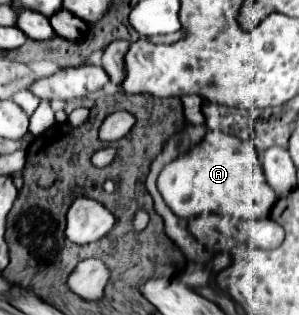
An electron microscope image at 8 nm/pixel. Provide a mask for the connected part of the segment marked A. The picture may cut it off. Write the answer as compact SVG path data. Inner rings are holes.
M208 132L198 146L170 162L158 176L158 190L170 210L184 220L202 214L250 220L270 214L276 202L276 194L264 178L254 144L222 132Z

